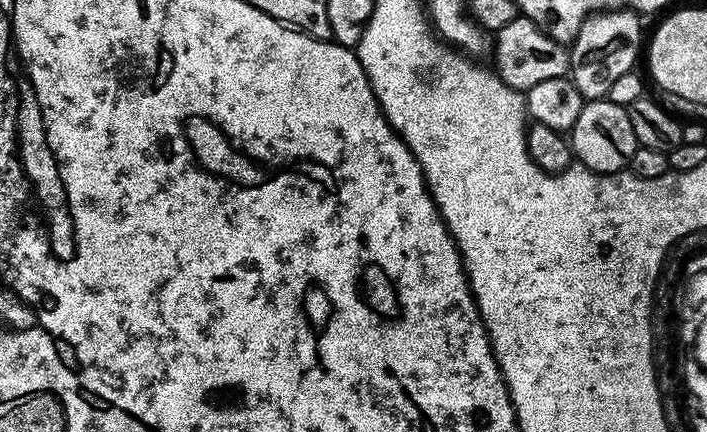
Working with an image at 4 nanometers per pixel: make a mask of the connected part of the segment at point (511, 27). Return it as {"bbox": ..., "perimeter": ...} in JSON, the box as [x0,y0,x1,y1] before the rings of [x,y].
{"bbox":[494,15,570,93],"perimeter":[[[516,15],[514,22],[502,26],[494,34],[494,56],[496,52],[496,65],[494,71],[506,86],[514,90],[527,93],[530,86],[538,86],[538,82],[546,82],[546,78],[568,76],[570,72],[570,52],[565,45],[557,44],[530,18]]]}

